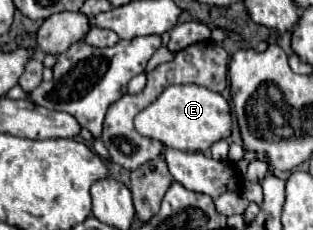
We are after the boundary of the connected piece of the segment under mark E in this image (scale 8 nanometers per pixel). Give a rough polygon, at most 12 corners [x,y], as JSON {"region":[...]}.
{"region":[[171,85],[135,129],[177,151],[229,137],[231,107],[199,85]]}

